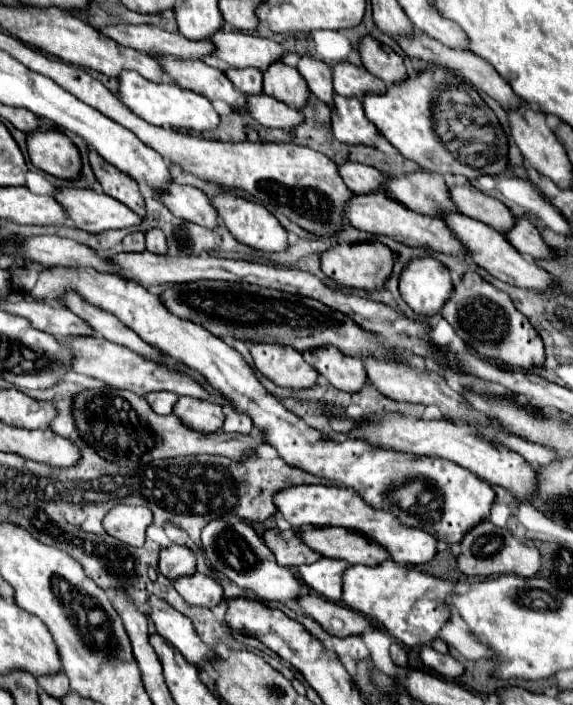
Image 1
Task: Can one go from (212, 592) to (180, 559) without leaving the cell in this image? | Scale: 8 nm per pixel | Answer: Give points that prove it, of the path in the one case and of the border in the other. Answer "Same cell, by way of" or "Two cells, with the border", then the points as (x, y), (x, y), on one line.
Two cells, with the border (172, 581), (176, 580), (177, 578), (180, 578), (181, 576), (188, 576), (194, 574), (196, 571)

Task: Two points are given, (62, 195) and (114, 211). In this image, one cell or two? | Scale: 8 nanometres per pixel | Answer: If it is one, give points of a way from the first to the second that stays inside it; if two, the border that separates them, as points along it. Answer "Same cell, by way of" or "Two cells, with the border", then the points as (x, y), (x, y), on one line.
Same cell, by way of (87, 201)

